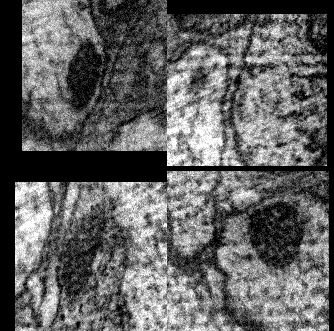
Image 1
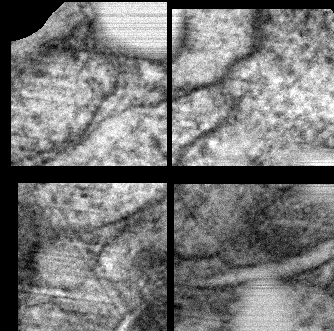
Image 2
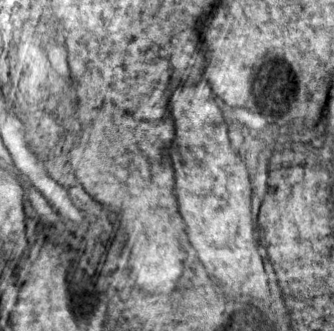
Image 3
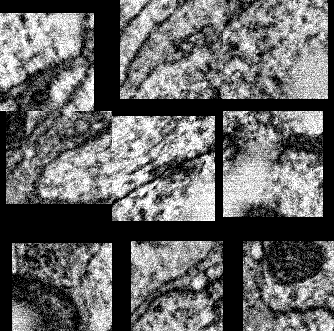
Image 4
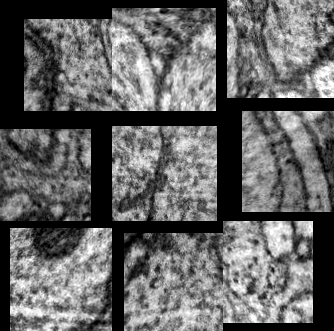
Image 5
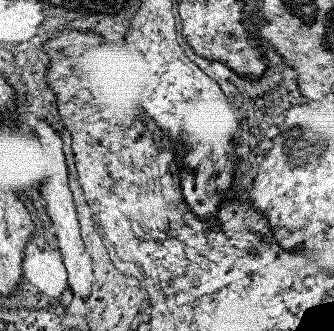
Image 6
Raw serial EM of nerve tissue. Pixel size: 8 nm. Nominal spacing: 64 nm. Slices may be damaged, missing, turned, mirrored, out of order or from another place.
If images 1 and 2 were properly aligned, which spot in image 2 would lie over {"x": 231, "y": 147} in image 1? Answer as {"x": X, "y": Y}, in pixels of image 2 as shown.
{"x": 105, "y": 111}

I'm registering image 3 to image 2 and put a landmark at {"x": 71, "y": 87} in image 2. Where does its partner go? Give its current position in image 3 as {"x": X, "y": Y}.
{"x": 298, "y": 191}

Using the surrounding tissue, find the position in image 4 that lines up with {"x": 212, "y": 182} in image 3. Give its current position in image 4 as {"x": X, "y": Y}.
{"x": 156, "y": 211}

